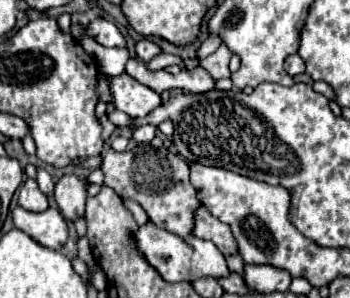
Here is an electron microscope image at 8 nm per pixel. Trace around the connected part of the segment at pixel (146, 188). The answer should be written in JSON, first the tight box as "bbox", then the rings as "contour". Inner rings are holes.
{"bbox":[102,144,200,236],"contour":[[[138,144],[126,152],[106,152],[102,160],[104,184],[114,188],[118,196],[136,200],[148,214],[148,218],[158,226],[178,236],[188,236],[192,232],[192,214],[200,206],[194,186],[188,178],[188,162],[182,156],[168,152],[166,148],[152,148],[150,144]]]}

